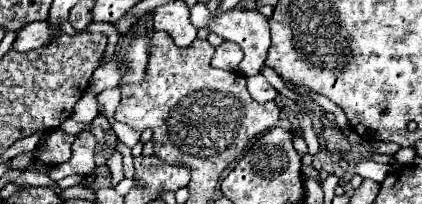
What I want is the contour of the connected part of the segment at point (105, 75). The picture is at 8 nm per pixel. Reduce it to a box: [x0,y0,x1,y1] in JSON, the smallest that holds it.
[90,55,122,93]

